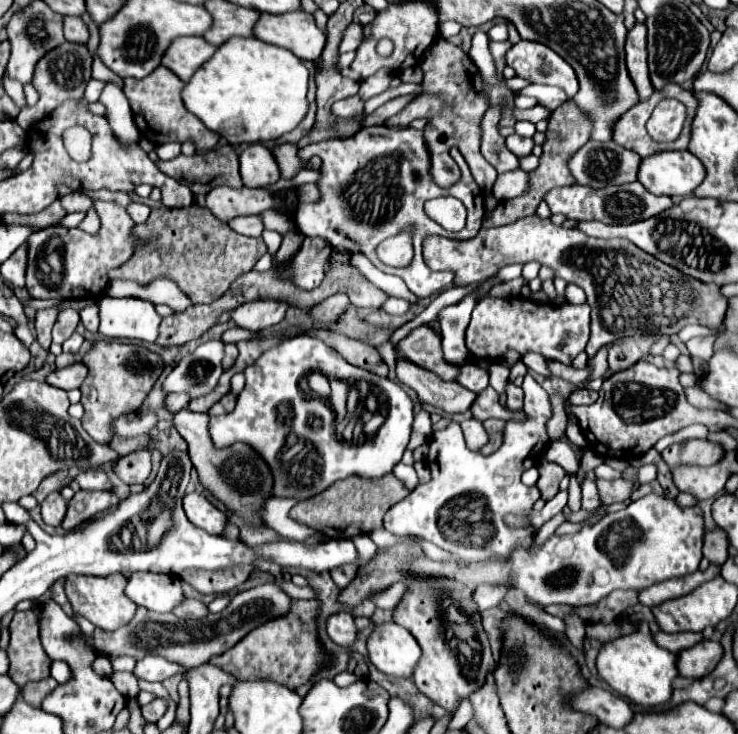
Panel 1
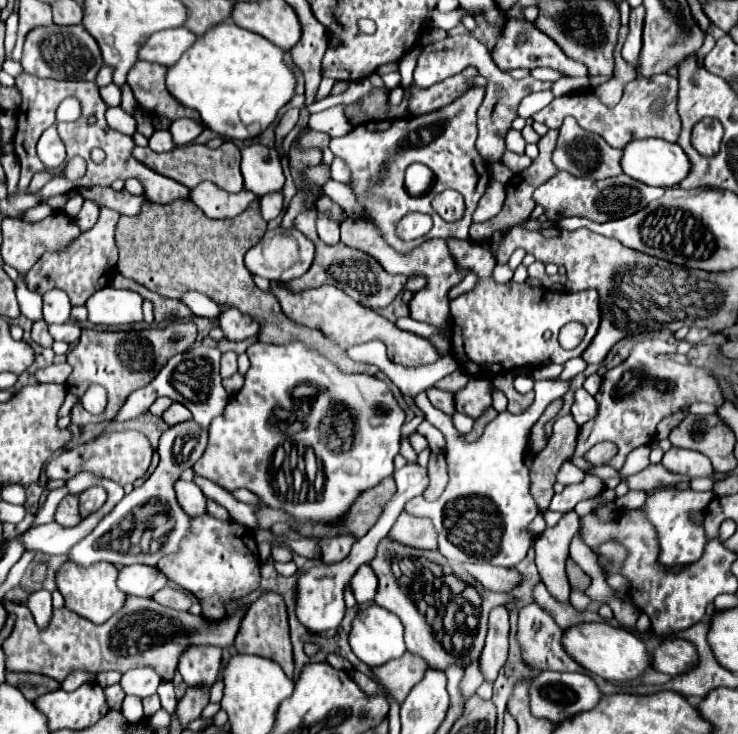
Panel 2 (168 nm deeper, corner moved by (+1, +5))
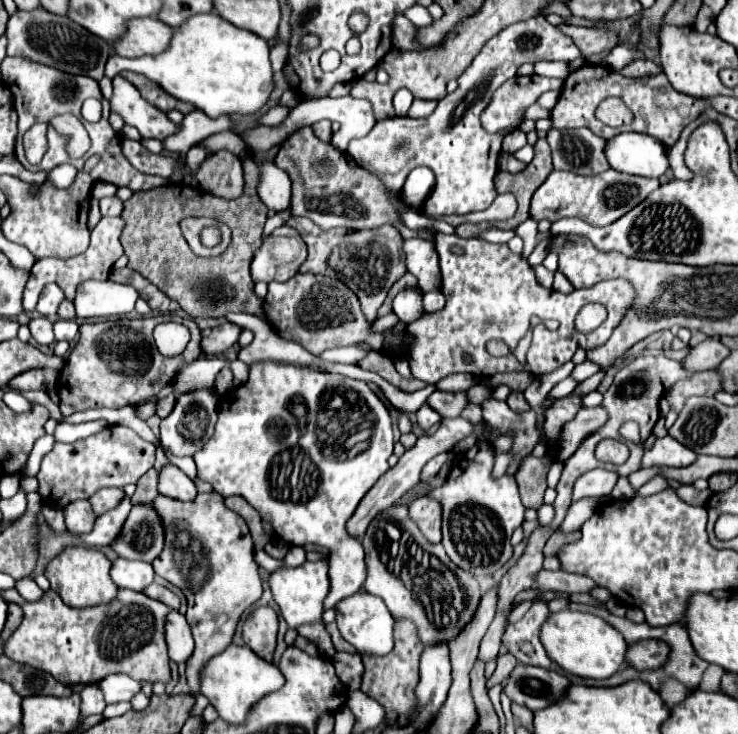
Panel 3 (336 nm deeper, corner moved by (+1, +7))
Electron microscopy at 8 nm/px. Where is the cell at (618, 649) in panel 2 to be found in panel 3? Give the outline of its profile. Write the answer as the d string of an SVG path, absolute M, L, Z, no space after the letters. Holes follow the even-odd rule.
M570 609L552 613L548 617L548 621L542 625L542 645L546 647L546 653L550 653L550 659L554 659L564 671L586 679L612 677L620 669L620 665L626 663L628 651L626 639L610 623L592 613Z

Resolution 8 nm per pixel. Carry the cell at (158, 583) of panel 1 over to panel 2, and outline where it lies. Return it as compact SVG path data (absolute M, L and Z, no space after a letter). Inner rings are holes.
M128 565L120 569L118 575L118 587L126 595L136 595L136 597L152 597L158 589L166 587L168 579L150 565Z

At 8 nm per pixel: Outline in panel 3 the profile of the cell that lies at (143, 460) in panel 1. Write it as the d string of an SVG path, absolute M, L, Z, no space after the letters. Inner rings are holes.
M110 425L100 435L92 435L88 439L76 443L56 443L54 449L42 459L42 467L38 471L38 493L42 495L44 505L50 507L66 507L76 499L88 499L94 491L102 487L124 487L128 483L136 483L156 459L156 447L144 441L130 427Z

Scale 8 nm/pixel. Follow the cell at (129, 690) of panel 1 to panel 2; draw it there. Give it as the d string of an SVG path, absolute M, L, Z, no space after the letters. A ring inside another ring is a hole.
M110 685L110 687L104 689L104 693L106 693L106 703L110 705L110 709L120 709L122 699L124 699L120 685Z

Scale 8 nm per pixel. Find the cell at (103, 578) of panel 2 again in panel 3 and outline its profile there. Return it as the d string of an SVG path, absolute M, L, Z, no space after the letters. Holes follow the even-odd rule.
M66 547L60 555L56 555L48 567L46 567L46 577L50 579L50 585L62 601L70 607L84 609L84 607L98 607L98 605L108 605L116 593L118 585L110 577L112 563L106 559L106 555L98 549L92 547Z

